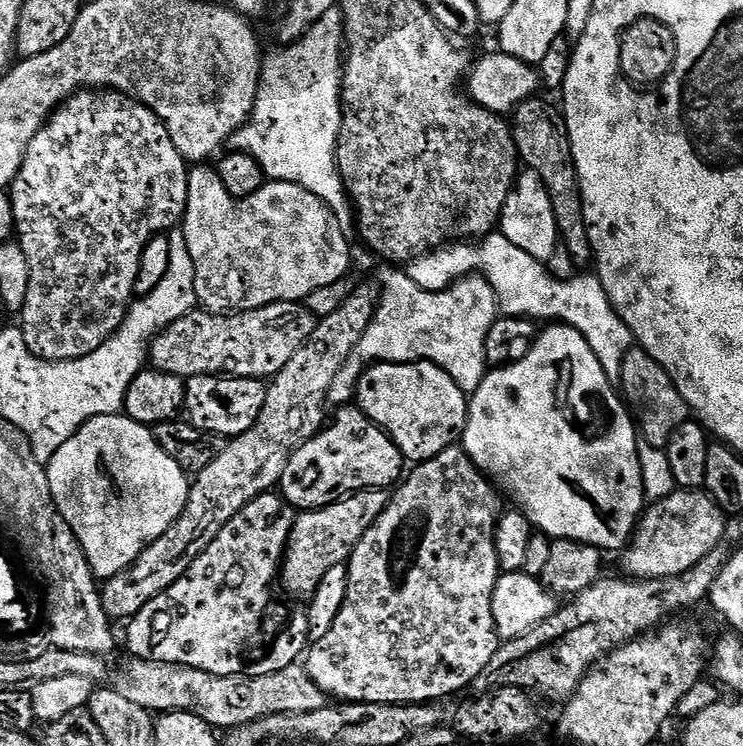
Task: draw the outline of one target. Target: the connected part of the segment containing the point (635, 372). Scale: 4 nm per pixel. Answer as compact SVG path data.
M633 346L626 354L618 388L631 411L639 437L650 442L650 446L667 449L674 430L689 423L688 403L682 398L678 386L674 386L670 374L666 374L664 367L645 348Z

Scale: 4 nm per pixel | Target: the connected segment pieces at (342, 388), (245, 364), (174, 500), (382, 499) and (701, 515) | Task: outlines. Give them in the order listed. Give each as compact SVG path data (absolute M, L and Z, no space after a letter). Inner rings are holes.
M384 266L380 272L380 300L376 303L376 313L366 334L362 334L362 342L354 346L350 358L346 358L346 366L338 370L338 378L334 378L328 395L329 405L353 403L356 384L369 364L414 364L418 360L428 360L446 370L466 394L476 392L489 371L486 336L501 310L494 286L487 278L468 276L451 288L431 292L415 284L407 271L399 272L396 268L399 267Z
M299 300L290 302L274 302L265 308L255 308L249 312L230 312L221 314L207 310L193 310L187 312L182 318L166 330L162 330L152 339L150 349L150 364L158 372L174 374L175 376L248 376L252 380L267 381L274 378L298 354L298 350L314 334L318 323L317 313L308 309L307 303Z
M123 414L118 416L95 416L93 420L86 421L58 449L52 461L46 465L46 471L50 482L50 494L54 498L56 508L61 512L62 518L65 519L66 523L69 524L70 530L77 536L77 540L81 544L85 557L92 568L92 575L101 581L108 580L111 576L117 576L120 572L125 572L140 557L144 548L149 548L158 538L162 538L162 534L166 534L166 530L170 530L170 526L180 517L182 510L186 506L186 498L190 487L190 480L184 469L178 466L178 462L174 462L174 458L170 458L170 454L166 454L166 450L162 450L162 446L158 446L156 437L149 425L134 422Z
M367 488L365 492L353 492L334 501L325 508L309 508L297 515L290 530L288 549L284 551L284 561L280 564L279 583L292 596L311 598L322 582L322 576L330 571L330 566L347 564L352 559L358 542L370 526L386 510L389 493L382 488Z
M677 490L655 501L640 518L636 535L623 549L624 568L634 580L670 578L690 570L718 546L726 513L703 490Z

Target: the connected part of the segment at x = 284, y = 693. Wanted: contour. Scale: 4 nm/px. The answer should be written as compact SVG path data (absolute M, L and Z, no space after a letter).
M128 658L113 674L110 684L118 694L122 694L122 698L135 702L147 712L189 712L202 718L214 730L237 728L251 720L261 720L274 714L306 714L310 710L322 710L326 703L324 691L314 682L307 667L300 662L286 666L286 670L278 670L274 674L219 676L181 664Z

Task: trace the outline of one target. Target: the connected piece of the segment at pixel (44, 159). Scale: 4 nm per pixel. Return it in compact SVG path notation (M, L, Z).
M81 90L65 100L53 112L47 124L41 126L38 134L30 142L24 155L22 166L10 185L10 195L16 219L16 236L20 249L26 254L26 262L30 262L30 290L26 290L26 306L22 313L22 331L24 341L34 355L43 360L77 360L102 346L116 333L116 327L124 320L128 305L134 299L138 266L142 262L144 247L156 236L175 229L183 221L186 202L188 201L189 165L178 154L178 146L174 146L174 138L170 138L170 130L143 102L131 94L111 90Z

